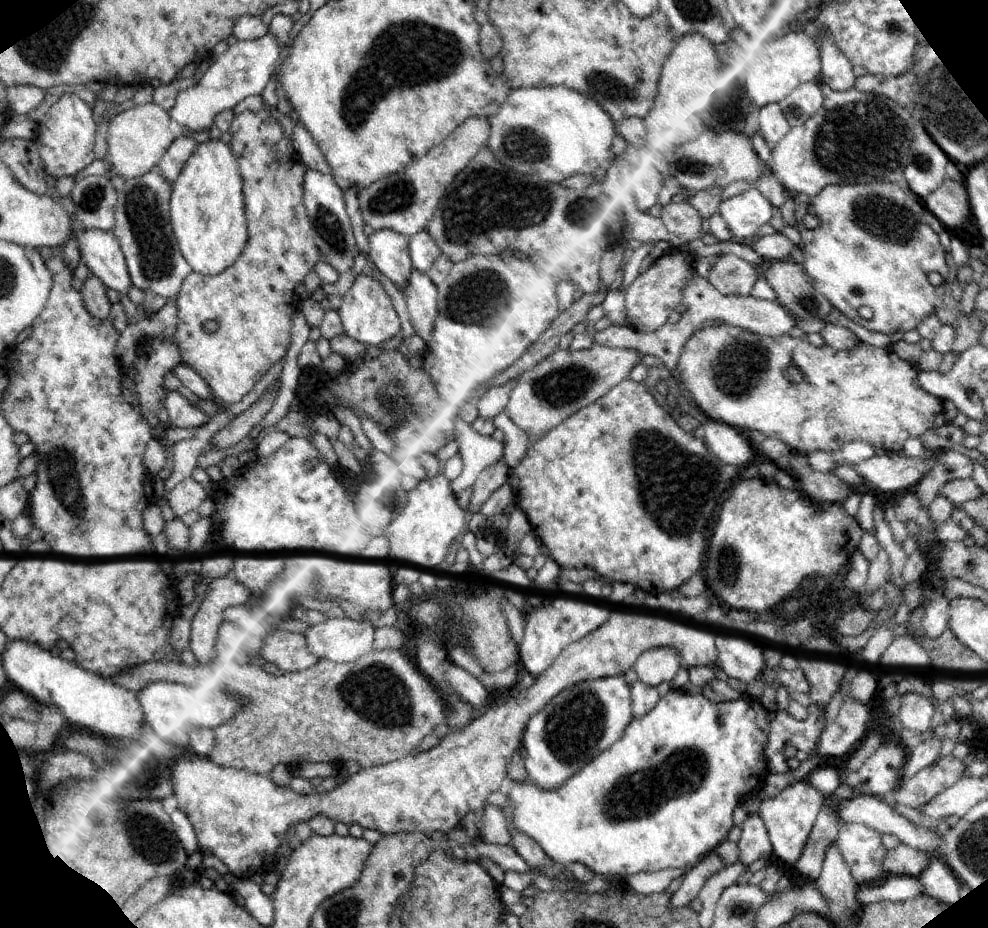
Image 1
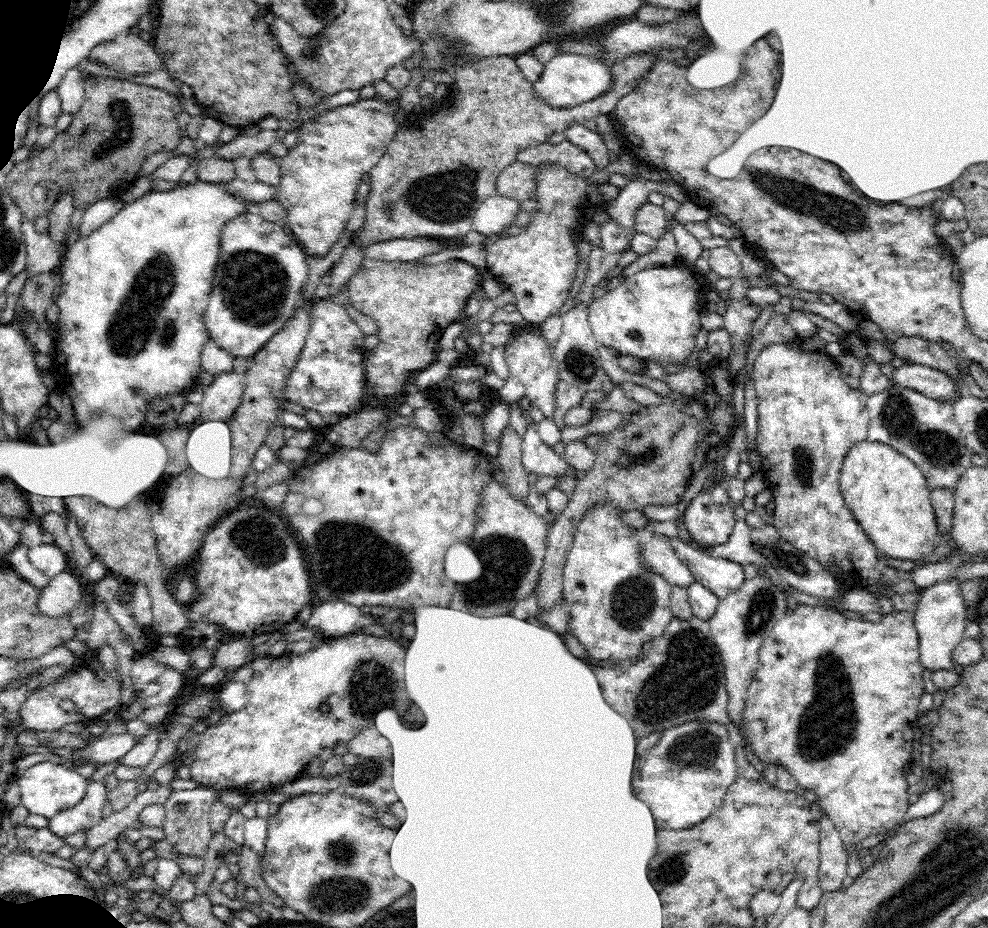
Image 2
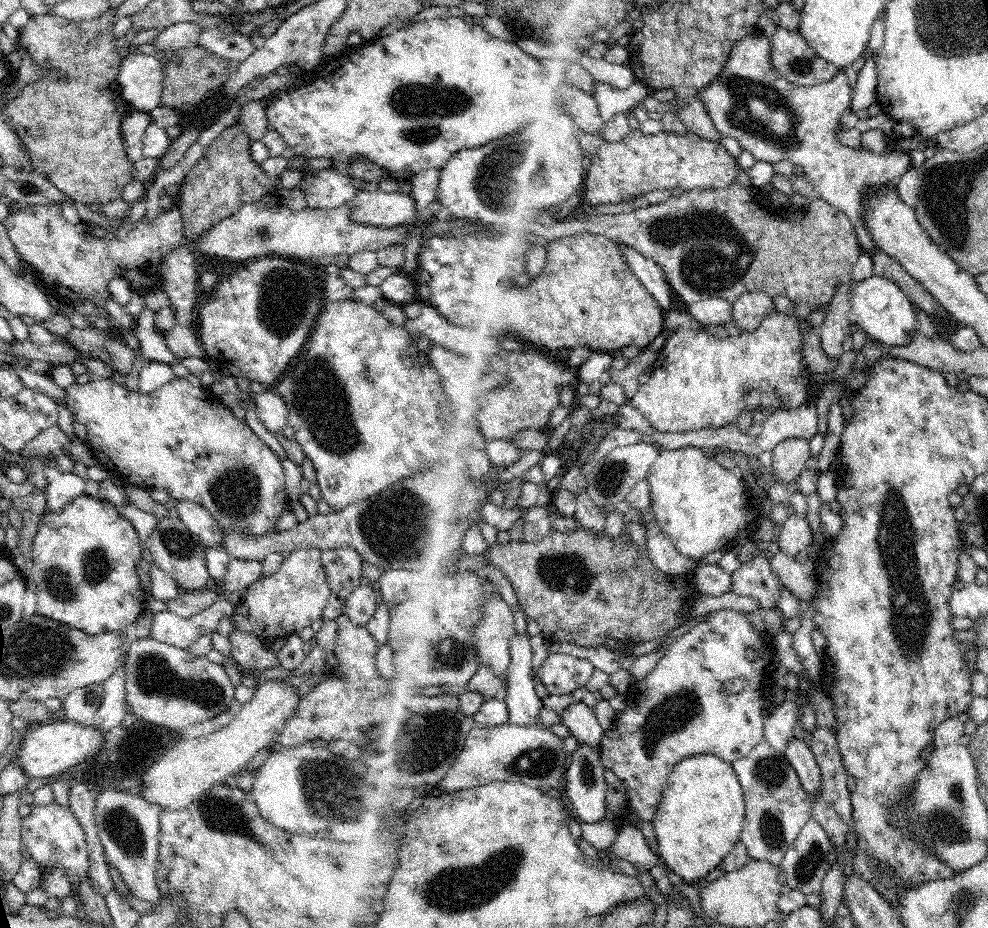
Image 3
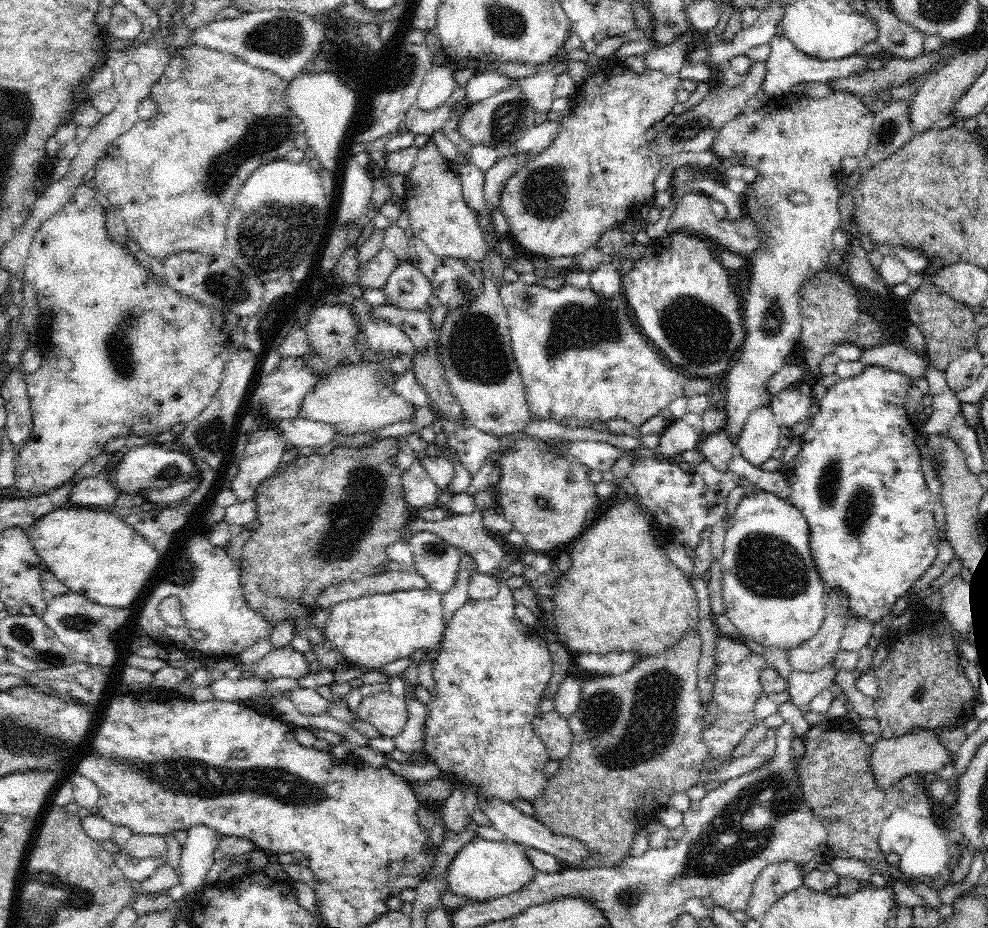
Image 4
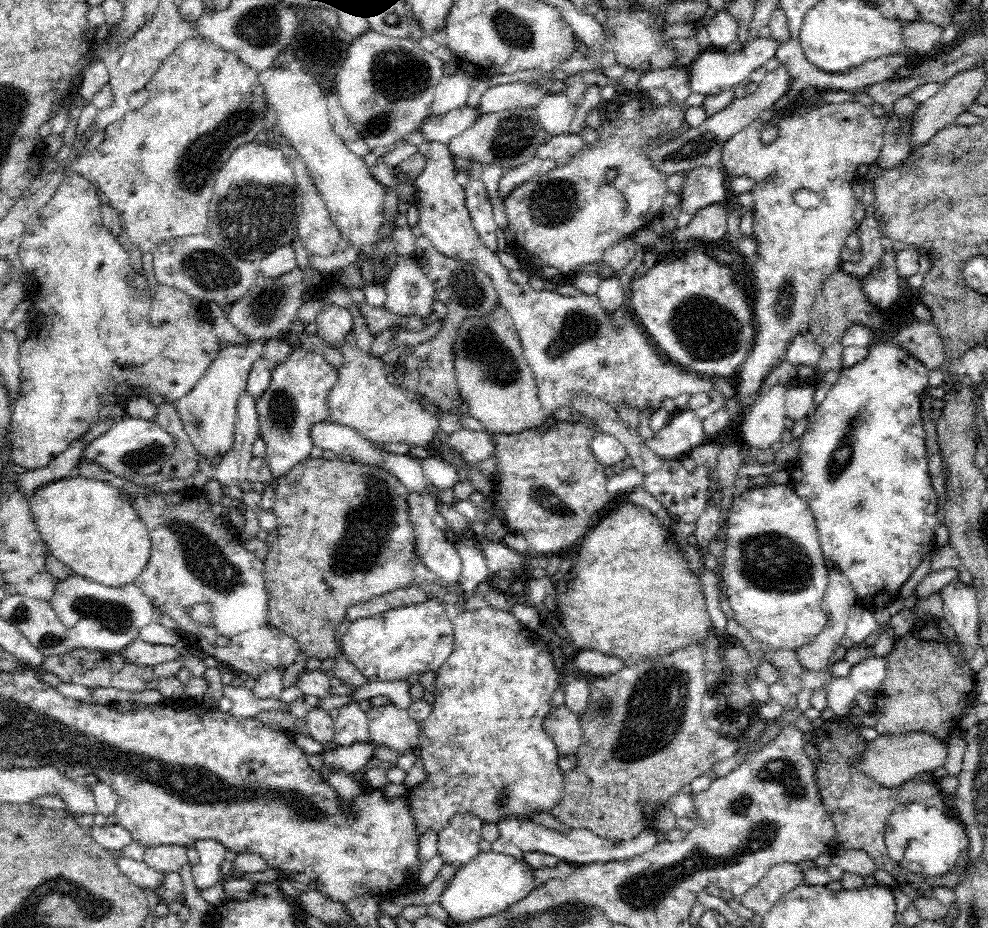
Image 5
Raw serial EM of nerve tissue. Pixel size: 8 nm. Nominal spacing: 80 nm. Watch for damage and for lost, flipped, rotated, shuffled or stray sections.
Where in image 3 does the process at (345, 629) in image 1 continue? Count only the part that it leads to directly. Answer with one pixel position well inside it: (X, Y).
(711, 311)

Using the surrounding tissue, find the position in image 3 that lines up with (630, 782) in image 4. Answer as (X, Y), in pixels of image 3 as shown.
(758, 226)

